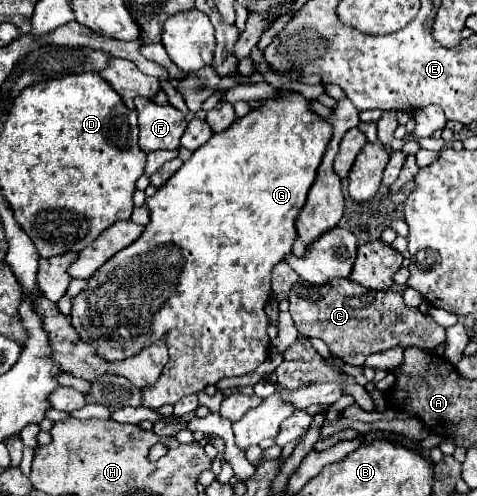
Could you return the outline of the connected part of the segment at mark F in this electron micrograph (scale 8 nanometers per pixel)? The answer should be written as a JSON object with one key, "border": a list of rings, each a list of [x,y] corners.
{"border":[[[139,96],[135,100],[139,116],[139,146],[143,152],[151,150],[175,150],[187,128],[187,118],[171,104],[159,106],[149,98]]]}

